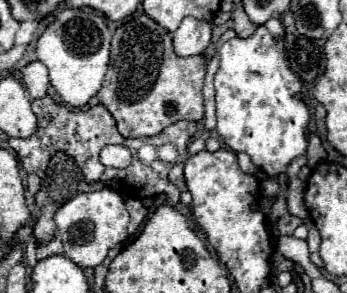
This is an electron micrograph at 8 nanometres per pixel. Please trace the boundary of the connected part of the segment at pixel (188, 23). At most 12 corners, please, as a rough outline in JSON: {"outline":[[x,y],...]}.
{"outline":[[184,18],[172,34],[178,56],[202,54],[212,38],[210,22]]}

